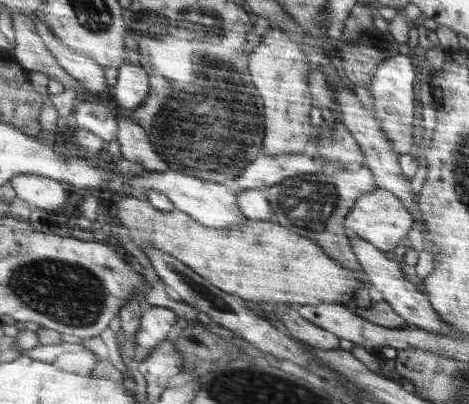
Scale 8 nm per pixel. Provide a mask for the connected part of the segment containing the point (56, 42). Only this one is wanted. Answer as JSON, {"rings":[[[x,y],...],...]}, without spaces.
{"rings":[[[34,17],[35,30],[45,42],[47,50],[55,56],[55,62],[67,72],[78,79],[83,86],[94,93],[102,92],[109,88],[105,78],[105,68],[98,64],[92,57],[80,51],[71,49],[65,42],[57,38],[52,30],[44,23],[41,17]]]}

